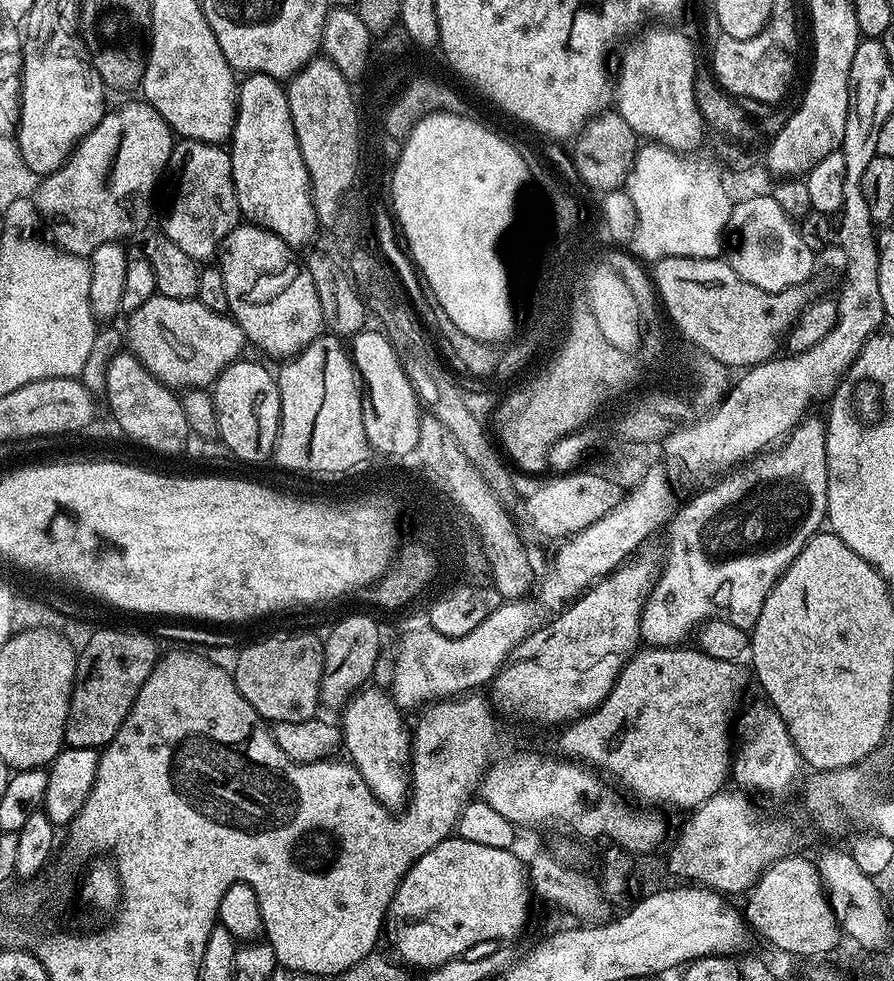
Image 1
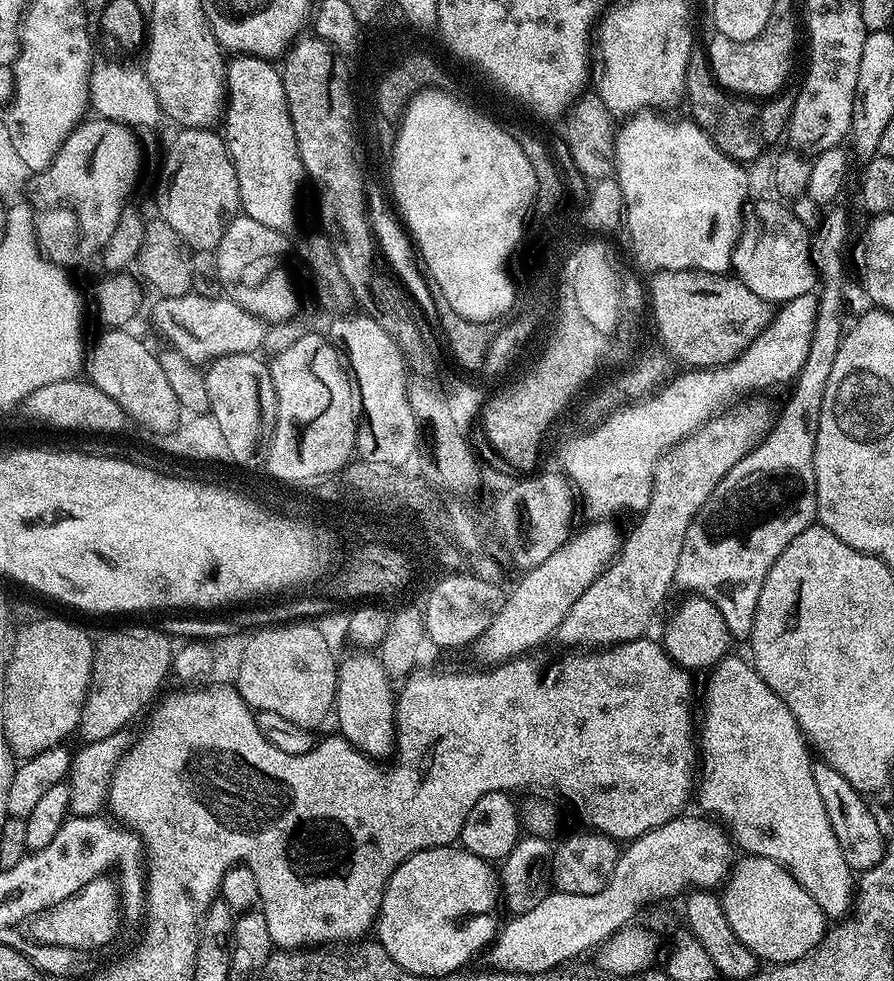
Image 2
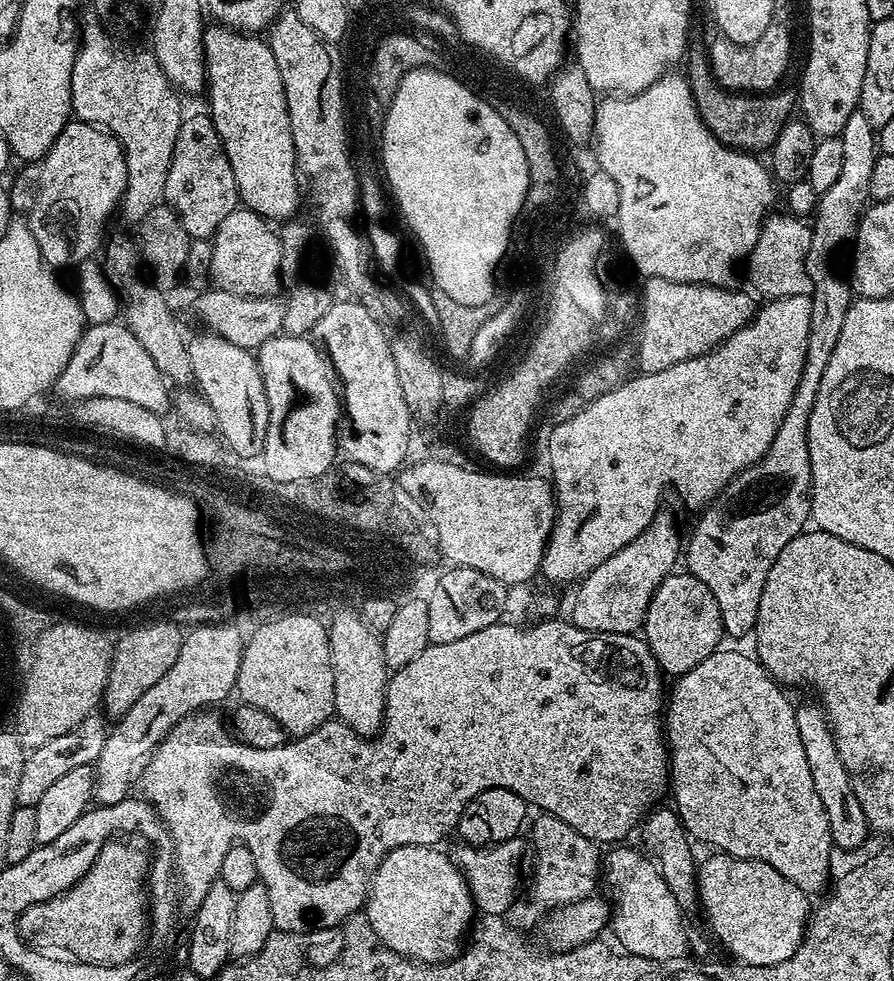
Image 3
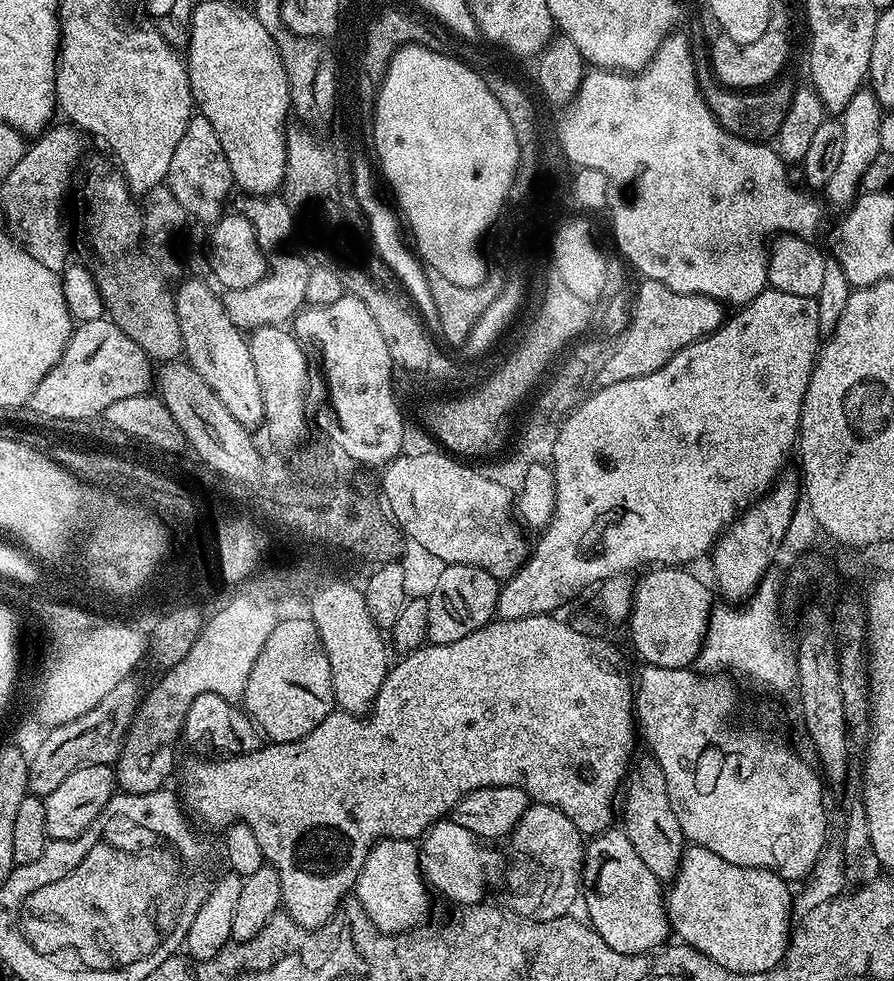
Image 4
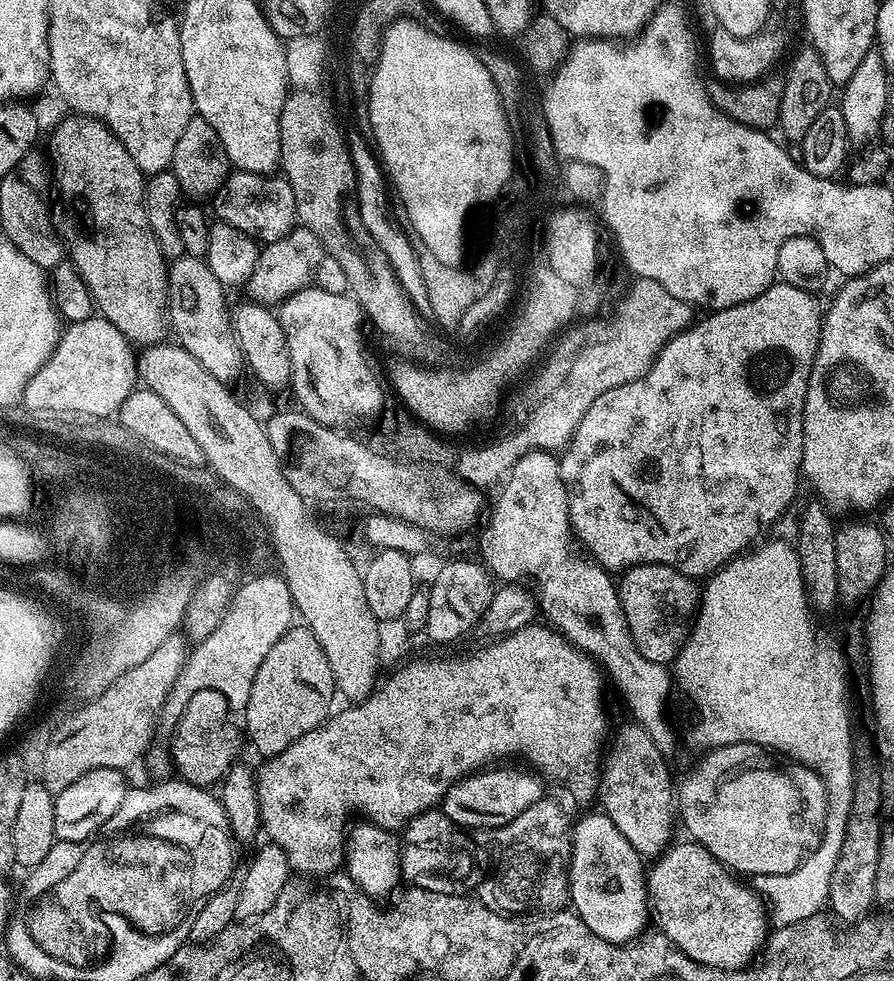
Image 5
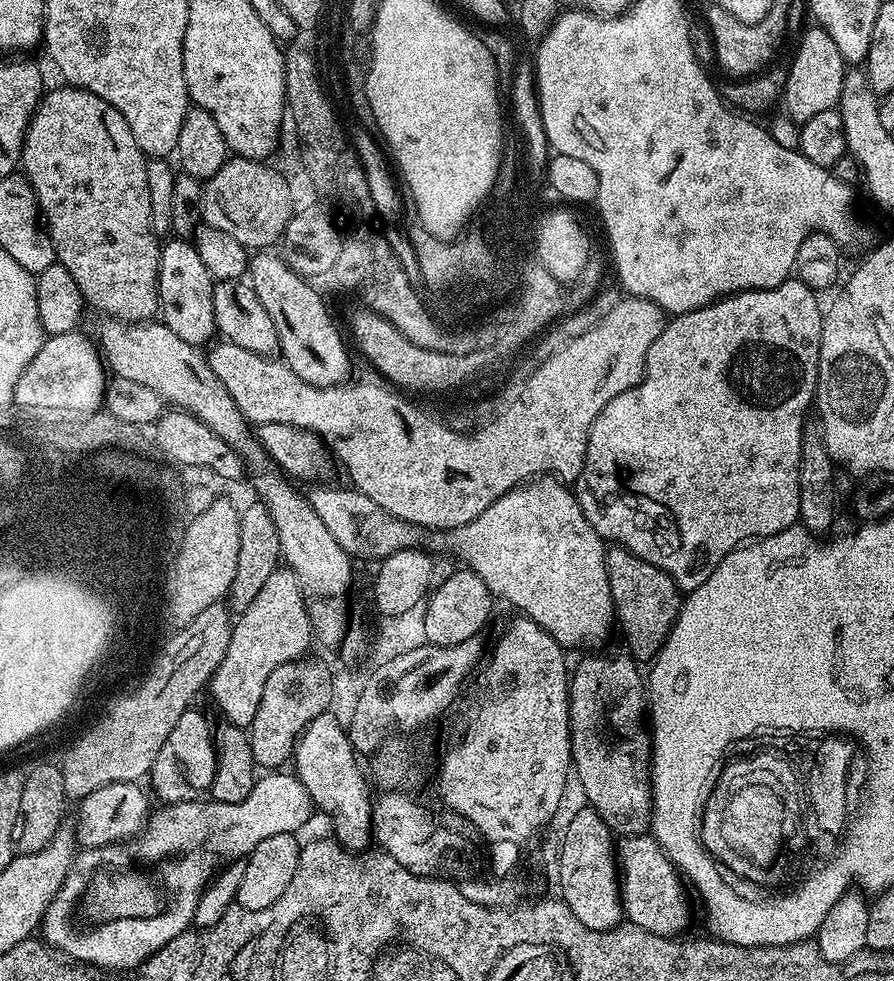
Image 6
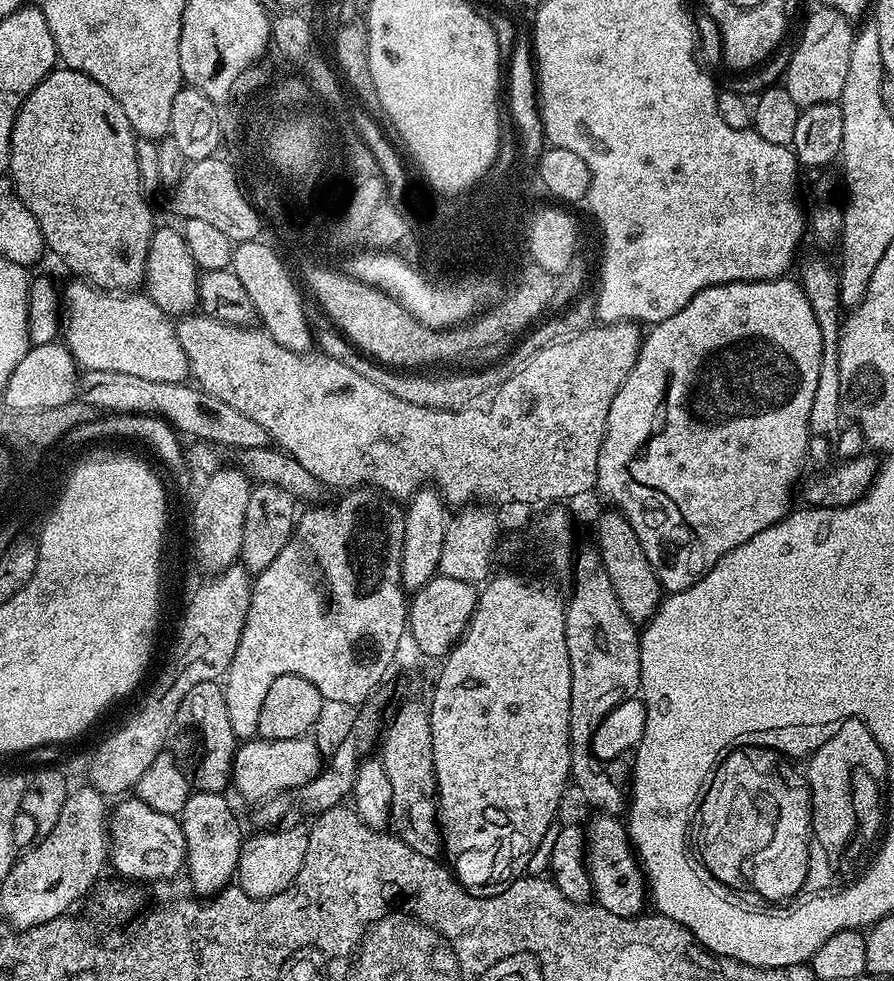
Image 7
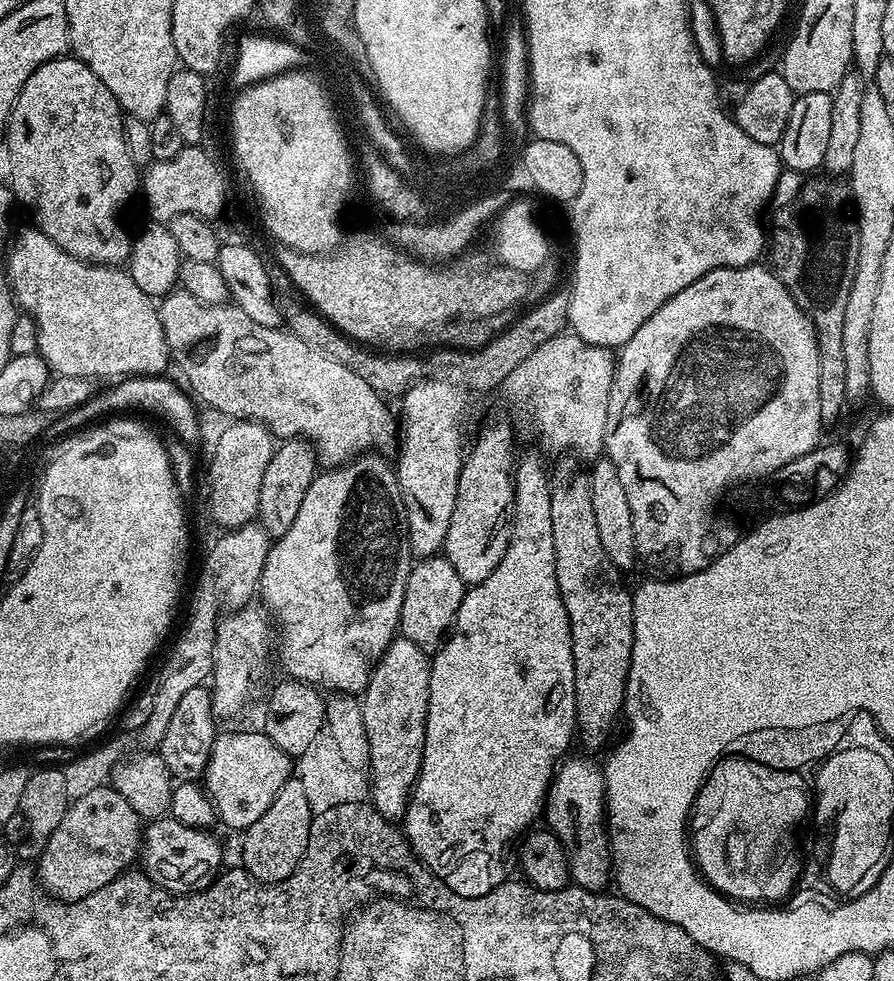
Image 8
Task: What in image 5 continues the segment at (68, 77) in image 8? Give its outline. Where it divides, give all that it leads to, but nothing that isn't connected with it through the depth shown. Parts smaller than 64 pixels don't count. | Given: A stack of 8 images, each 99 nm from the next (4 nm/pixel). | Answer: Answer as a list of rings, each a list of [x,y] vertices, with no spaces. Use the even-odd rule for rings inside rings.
[[[68,114],[53,130],[46,156],[54,173],[55,195],[56,192],[60,195],[60,204],[65,212],[64,229],[59,229],[58,236],[67,259],[71,260],[82,282],[86,282],[90,290],[95,311],[109,320],[133,345],[161,343],[170,328],[166,315],[169,261],[150,230],[150,218],[144,209],[145,173],[140,171],[134,158],[130,158],[126,146],[107,124],[93,116]]]

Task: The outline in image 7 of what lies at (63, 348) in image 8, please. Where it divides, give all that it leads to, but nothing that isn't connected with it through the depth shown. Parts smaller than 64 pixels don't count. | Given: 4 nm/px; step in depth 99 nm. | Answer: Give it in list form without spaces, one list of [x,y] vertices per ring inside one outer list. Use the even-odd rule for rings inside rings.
[[[79,278],[71,282],[62,288],[66,301],[62,340],[81,369],[138,374],[150,382],[183,384],[189,379],[188,359],[176,337],[176,324],[147,294],[106,292]]]

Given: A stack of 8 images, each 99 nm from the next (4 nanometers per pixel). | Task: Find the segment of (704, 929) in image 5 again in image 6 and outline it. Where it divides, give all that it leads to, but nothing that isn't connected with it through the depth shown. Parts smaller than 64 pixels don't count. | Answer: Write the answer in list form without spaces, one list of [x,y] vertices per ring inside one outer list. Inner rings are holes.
[[[649,833],[623,836],[617,841],[616,857],[623,917],[629,919],[639,931],[673,938],[681,935],[690,920],[690,906],[684,890],[686,886],[656,839]]]

